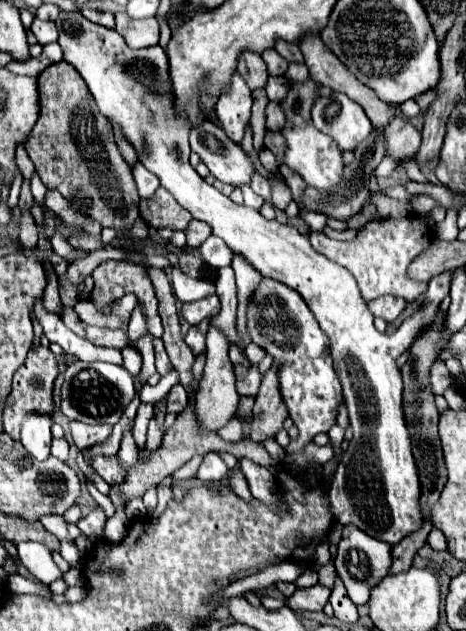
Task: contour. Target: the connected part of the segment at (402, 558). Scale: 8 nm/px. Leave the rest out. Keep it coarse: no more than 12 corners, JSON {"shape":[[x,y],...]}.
{"shape":[[430,518],[418,532],[392,546],[392,574],[412,566],[416,550],[434,528]]}

